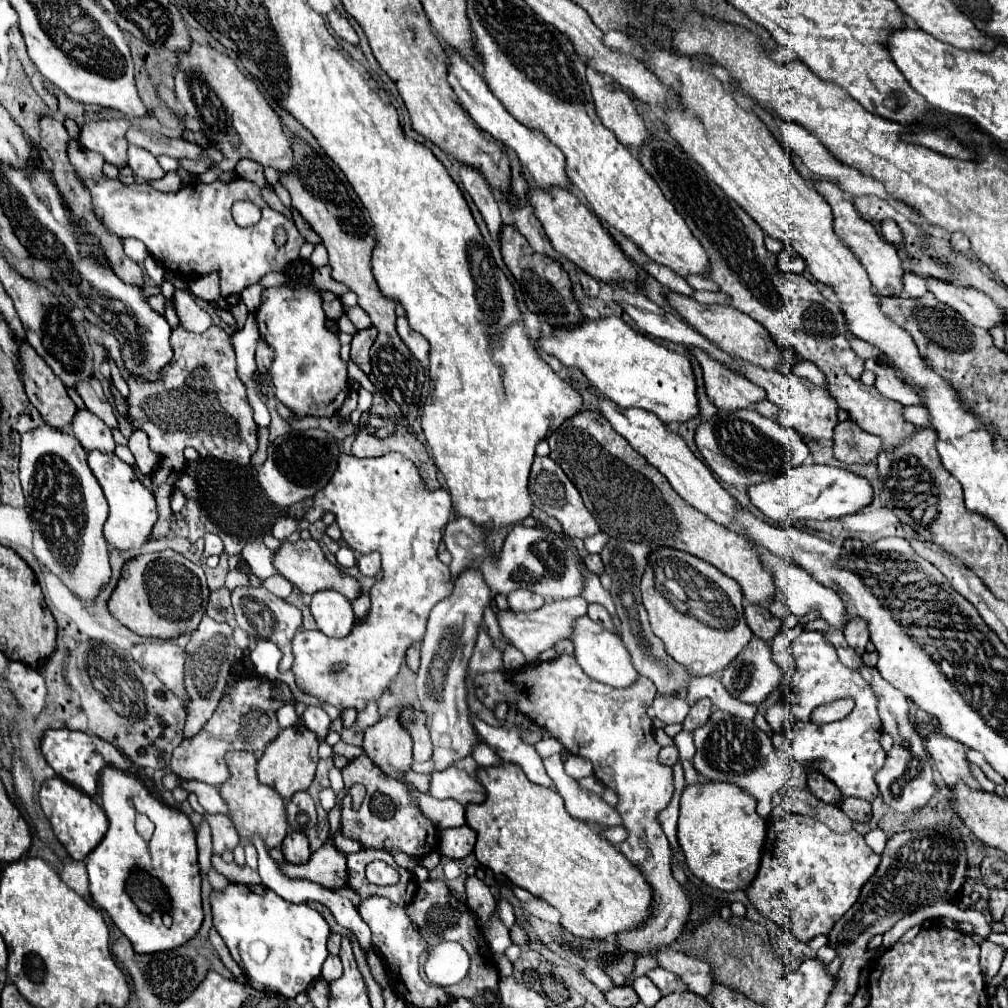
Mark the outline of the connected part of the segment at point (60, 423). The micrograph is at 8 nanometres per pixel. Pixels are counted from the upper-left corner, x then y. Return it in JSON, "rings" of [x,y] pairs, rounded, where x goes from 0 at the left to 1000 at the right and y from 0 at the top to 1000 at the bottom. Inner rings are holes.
{"rings":[[[19,340],[23,380],[29,398],[53,426],[66,426],[74,414],[74,400],[70,398],[63,378],[47,364],[47,360],[33,348],[29,340]]]}

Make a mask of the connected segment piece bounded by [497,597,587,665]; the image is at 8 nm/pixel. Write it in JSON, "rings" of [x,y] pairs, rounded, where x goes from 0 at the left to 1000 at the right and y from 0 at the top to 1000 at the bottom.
{"rings":[[[568,592],[568,594],[555,594],[549,598],[541,598],[537,604],[527,606],[527,608],[511,608],[511,606],[495,606],[493,614],[497,620],[499,630],[515,644],[519,646],[523,658],[535,658],[537,648],[547,644],[553,636],[564,634],[570,614],[582,610],[582,596],[578,592]]]}

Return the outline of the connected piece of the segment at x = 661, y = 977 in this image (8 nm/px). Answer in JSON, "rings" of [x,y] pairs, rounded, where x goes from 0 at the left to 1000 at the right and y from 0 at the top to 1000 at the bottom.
{"rings":[[[648,961],[642,965],[642,969],[652,977],[652,981],[656,983],[656,987],[662,987],[662,985],[674,985],[674,981],[680,983],[680,977],[676,975],[676,971],[666,965],[666,963],[660,963],[660,961]]]}

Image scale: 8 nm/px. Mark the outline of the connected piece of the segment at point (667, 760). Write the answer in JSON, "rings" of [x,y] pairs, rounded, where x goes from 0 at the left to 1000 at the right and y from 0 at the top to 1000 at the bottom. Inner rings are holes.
{"rings":[[[670,739],[658,741],[656,747],[654,747],[654,755],[656,755],[658,759],[670,759],[670,757],[674,755],[674,745],[672,745],[672,741],[670,741]]]}

